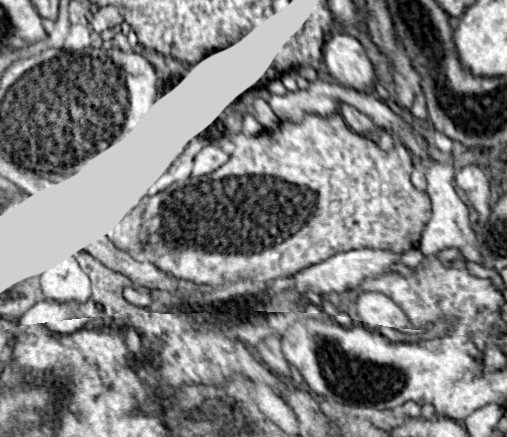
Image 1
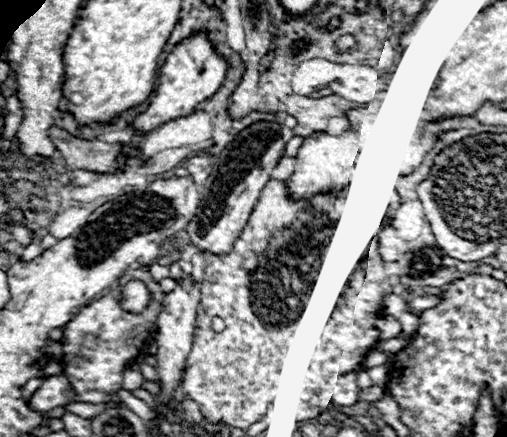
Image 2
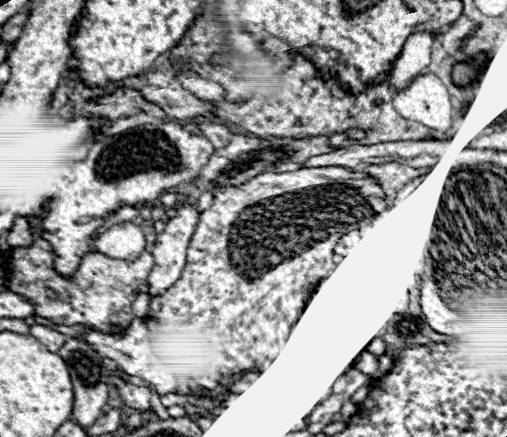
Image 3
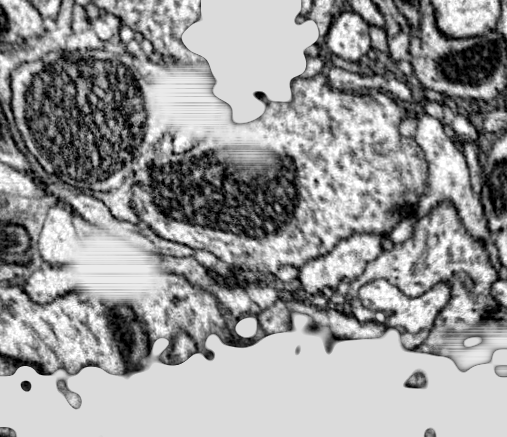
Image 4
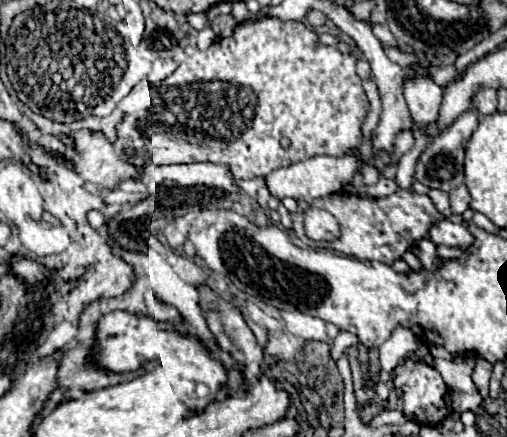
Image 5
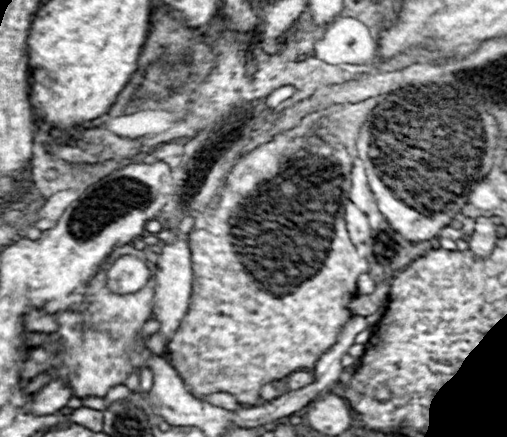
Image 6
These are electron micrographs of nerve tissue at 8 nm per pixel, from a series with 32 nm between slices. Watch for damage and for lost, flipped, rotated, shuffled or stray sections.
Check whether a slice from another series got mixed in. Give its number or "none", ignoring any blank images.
none

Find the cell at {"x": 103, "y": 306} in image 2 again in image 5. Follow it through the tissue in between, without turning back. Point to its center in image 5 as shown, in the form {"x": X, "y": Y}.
{"x": 379, "y": 230}

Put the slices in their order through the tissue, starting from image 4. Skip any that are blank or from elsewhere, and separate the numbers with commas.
4, 3, 1, 6, 5, 2

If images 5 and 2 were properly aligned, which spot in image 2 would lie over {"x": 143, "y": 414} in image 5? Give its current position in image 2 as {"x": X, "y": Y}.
{"x": 123, "y": 53}

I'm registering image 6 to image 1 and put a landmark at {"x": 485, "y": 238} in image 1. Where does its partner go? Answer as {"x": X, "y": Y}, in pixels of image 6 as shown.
{"x": 140, "y": 422}

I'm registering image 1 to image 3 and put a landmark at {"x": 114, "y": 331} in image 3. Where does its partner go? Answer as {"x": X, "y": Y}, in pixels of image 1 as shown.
{"x": 453, "y": 253}

